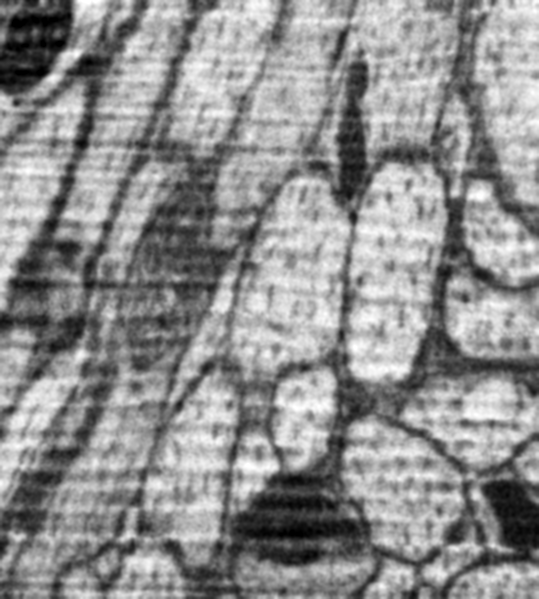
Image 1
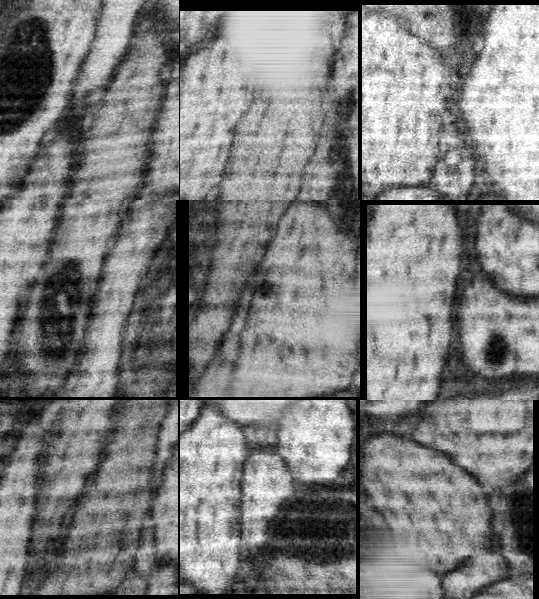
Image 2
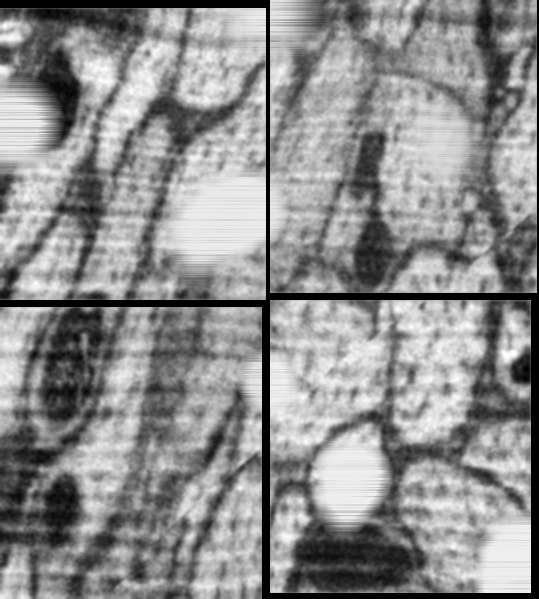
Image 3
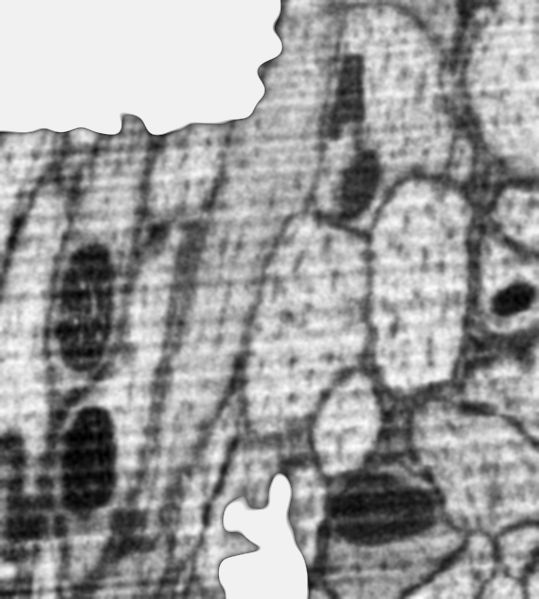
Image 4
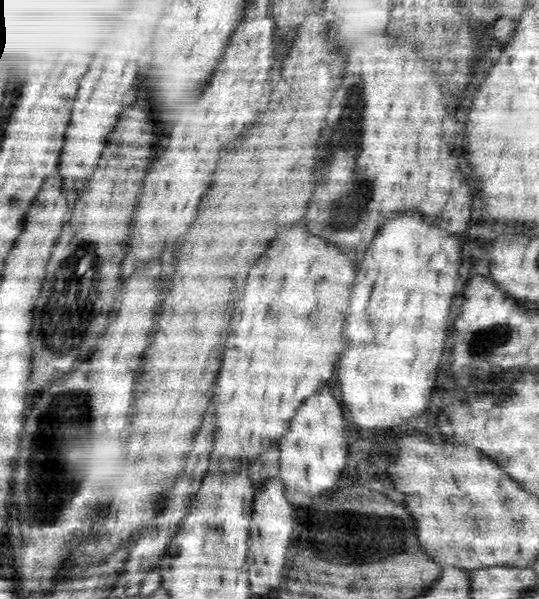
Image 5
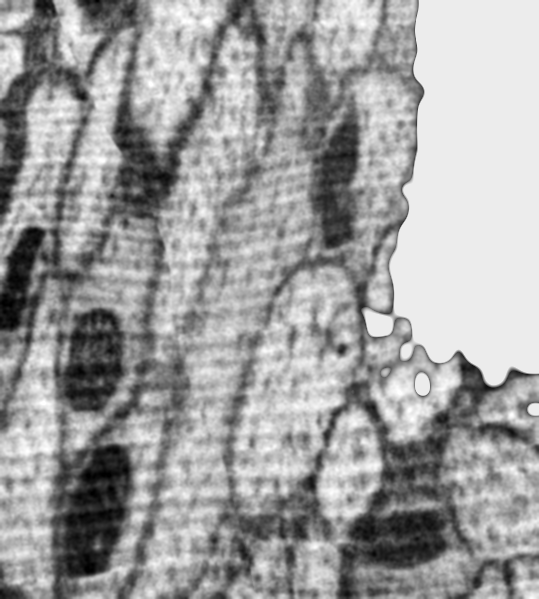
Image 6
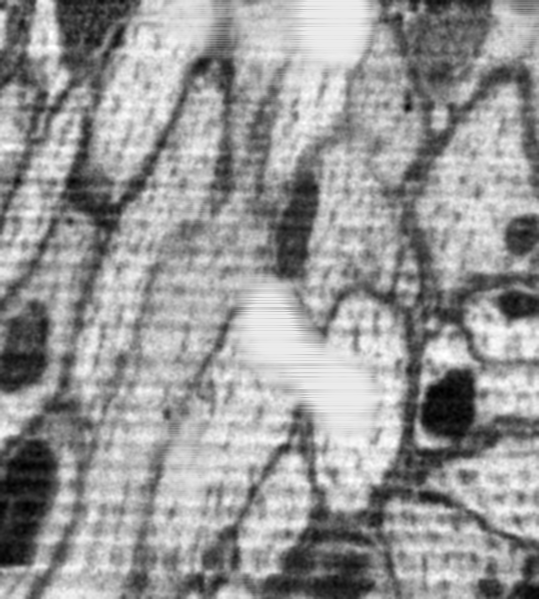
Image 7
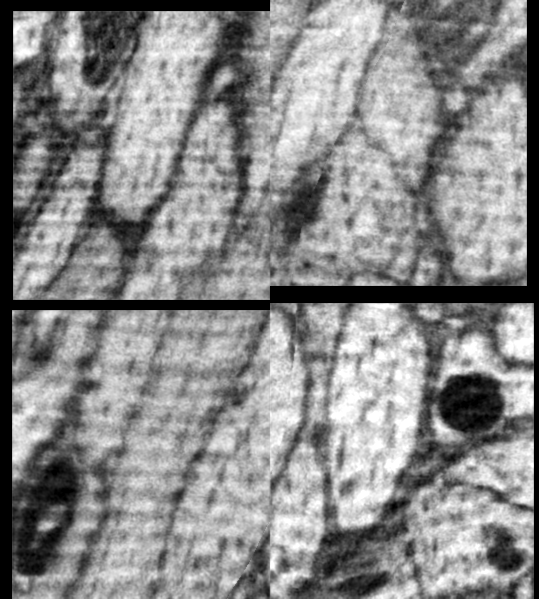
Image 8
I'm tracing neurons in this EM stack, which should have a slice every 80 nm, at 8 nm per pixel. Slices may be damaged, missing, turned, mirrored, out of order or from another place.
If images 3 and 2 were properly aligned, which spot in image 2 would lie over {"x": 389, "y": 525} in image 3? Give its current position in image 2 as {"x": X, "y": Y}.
{"x": 369, "y": 505}

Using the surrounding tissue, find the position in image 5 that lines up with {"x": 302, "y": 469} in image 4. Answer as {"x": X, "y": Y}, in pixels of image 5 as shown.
{"x": 272, "y": 474}

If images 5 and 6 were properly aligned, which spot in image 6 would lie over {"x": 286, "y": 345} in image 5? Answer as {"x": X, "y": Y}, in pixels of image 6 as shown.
{"x": 307, "y": 364}

